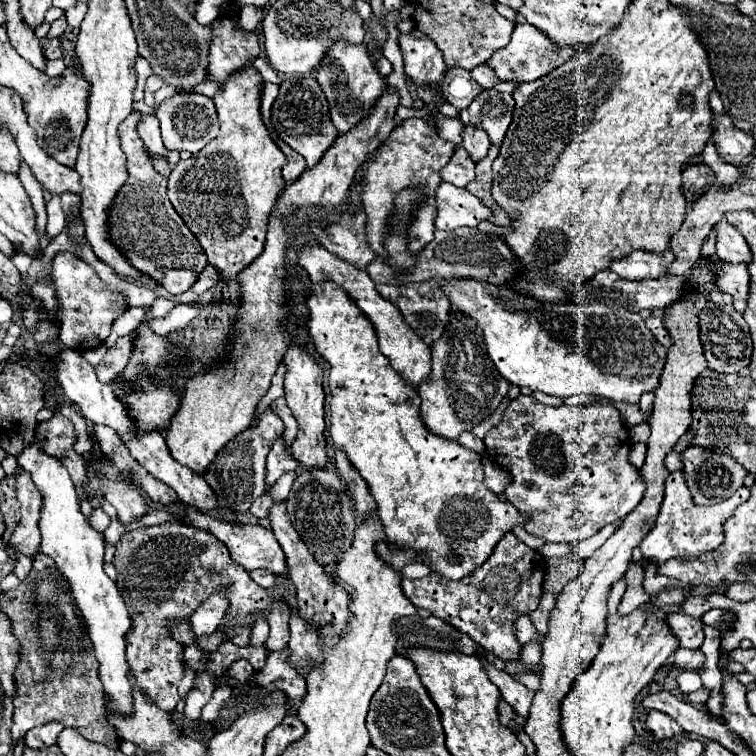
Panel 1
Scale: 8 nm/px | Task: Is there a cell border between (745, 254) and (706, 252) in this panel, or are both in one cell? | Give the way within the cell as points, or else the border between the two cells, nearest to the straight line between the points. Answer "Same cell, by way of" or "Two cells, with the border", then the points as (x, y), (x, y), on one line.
Two cells, with the border (715, 258), (715, 255), (717, 253), (717, 245), (715, 245), (715, 241), (717, 241), (717, 229), (715, 229), (716, 226)

